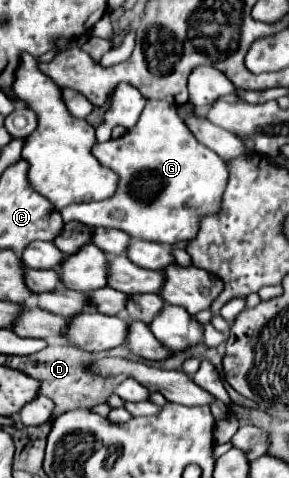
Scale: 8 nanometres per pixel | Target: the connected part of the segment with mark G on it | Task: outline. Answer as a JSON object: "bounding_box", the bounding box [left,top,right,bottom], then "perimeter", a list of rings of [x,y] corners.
{"bounding_box":[64,100,228,244],"perimeter":[[[148,100],[134,128],[122,138],[94,146],[94,156],[104,168],[120,176],[118,192],[102,202],[74,204],[64,208],[64,222],[82,222],[92,228],[118,228],[132,238],[176,244],[188,242],[198,234],[202,216],[218,212],[222,192],[226,190],[228,166],[210,148],[202,146],[190,128],[180,120],[170,102]]]}

